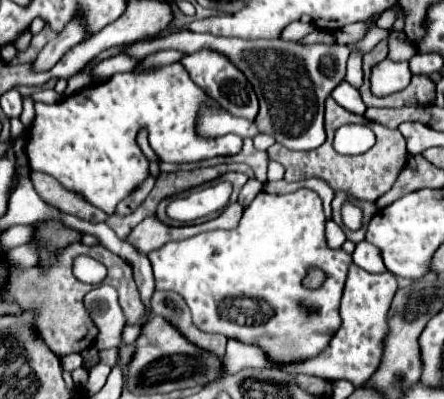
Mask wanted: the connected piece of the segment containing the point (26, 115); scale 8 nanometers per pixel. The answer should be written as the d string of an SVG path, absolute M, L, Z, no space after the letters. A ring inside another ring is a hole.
M24 97L24 111L20 115L20 121L24 123L25 128L28 128L32 119L34 119L34 101L32 101L32 97Z

